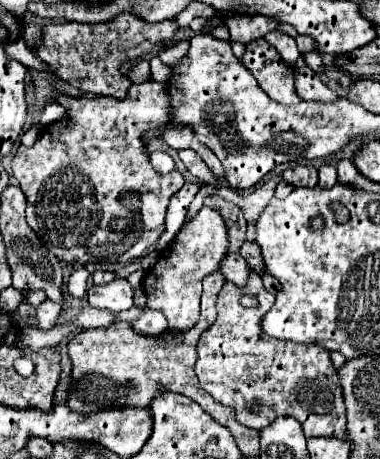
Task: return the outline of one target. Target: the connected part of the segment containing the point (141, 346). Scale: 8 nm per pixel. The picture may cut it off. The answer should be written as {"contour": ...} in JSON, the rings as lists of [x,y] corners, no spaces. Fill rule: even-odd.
{"contour":[[[219,271],[203,279],[199,321],[187,331],[167,331],[161,337],[143,337],[135,335],[131,331],[131,325],[127,323],[115,323],[107,329],[81,329],[67,345],[69,357],[73,361],[73,383],[69,389],[67,405],[83,413],[125,405],[147,407],[151,405],[157,389],[163,387],[199,403],[205,413],[209,413],[219,425],[227,427],[239,439],[241,425],[235,421],[235,411],[231,411],[231,407],[227,405],[221,405],[207,391],[203,391],[193,369],[197,359],[199,337],[215,321],[215,301],[223,283],[225,277]]]}

